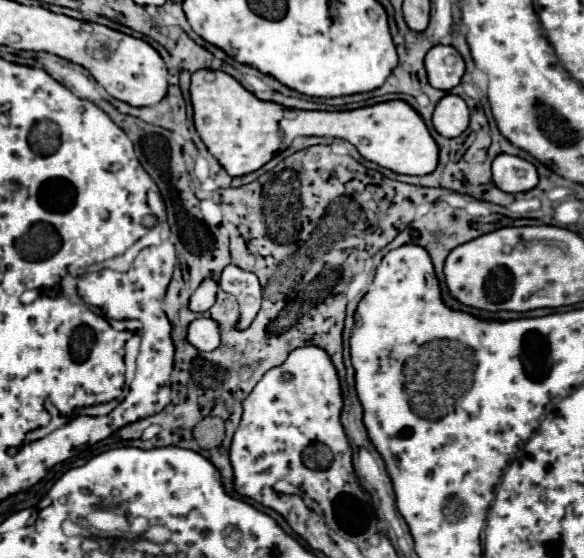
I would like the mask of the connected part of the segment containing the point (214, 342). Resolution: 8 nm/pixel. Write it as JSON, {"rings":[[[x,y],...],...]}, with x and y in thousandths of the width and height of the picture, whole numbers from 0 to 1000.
{"rings":[[[363,572],[329,575],[325,590],[322,590],[322,608],[342,629],[366,629],[377,618],[373,579],[366,579]]]}

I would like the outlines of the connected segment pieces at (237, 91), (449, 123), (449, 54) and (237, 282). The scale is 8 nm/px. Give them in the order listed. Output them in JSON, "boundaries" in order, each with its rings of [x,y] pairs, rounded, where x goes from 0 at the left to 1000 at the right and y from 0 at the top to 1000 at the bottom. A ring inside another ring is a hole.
{"boundaries":[[[[356,124],[329,134],[325,181],[342,249],[397,317],[445,303],[507,246],[531,242],[592,249],[623,285],[685,314],[733,314],[750,296],[747,253],[736,246],[723,210],[692,181],[658,181],[606,199],[510,199],[445,181],[390,131]],[[620,249],[630,256],[620,256]]],[[[784,170],[757,174],[743,195],[743,206],[740,206],[743,231],[757,246],[767,246],[767,249],[784,246],[801,228],[801,217],[805,217],[801,188]]],[[[747,81],[729,95],[726,106],[733,145],[740,156],[771,163],[781,156],[795,134],[795,106],[777,84]]],[[[390,475],[380,487],[375,500],[375,514],[390,525],[397,525],[414,557],[414,572],[408,579],[411,590],[421,590],[432,572],[438,568],[449,539],[449,514],[442,507],[442,496],[435,489],[414,486],[402,475]]]]}

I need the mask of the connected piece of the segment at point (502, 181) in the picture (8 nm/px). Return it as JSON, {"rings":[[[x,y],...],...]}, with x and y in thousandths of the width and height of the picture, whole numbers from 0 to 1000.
{"rings":[[[863,274],[842,289],[842,317],[849,335],[866,346],[897,346],[921,332],[921,310],[911,292]]]}

